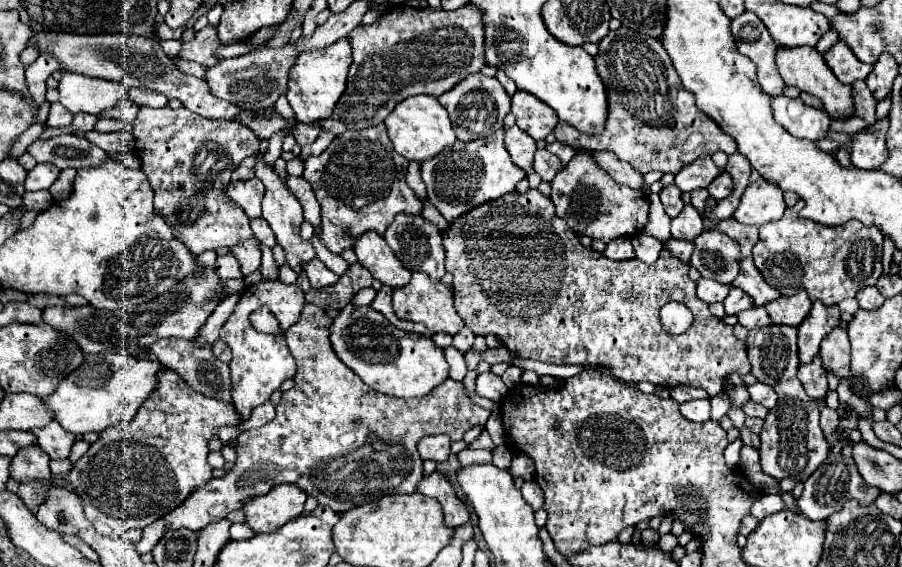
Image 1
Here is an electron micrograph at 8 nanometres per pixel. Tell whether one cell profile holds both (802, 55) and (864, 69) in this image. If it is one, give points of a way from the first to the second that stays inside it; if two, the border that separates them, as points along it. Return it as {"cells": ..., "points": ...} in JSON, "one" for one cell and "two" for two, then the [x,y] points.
{"cells":"two","points":[[824,54],[823,58],[825,58],[826,65],[829,65],[833,74],[837,76],[838,81],[841,81],[843,84],[852,85]]}

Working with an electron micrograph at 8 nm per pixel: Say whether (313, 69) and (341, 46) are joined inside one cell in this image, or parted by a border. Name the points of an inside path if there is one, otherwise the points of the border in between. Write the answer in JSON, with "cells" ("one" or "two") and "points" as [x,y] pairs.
{"cells":"one","points":[[330,61]]}

